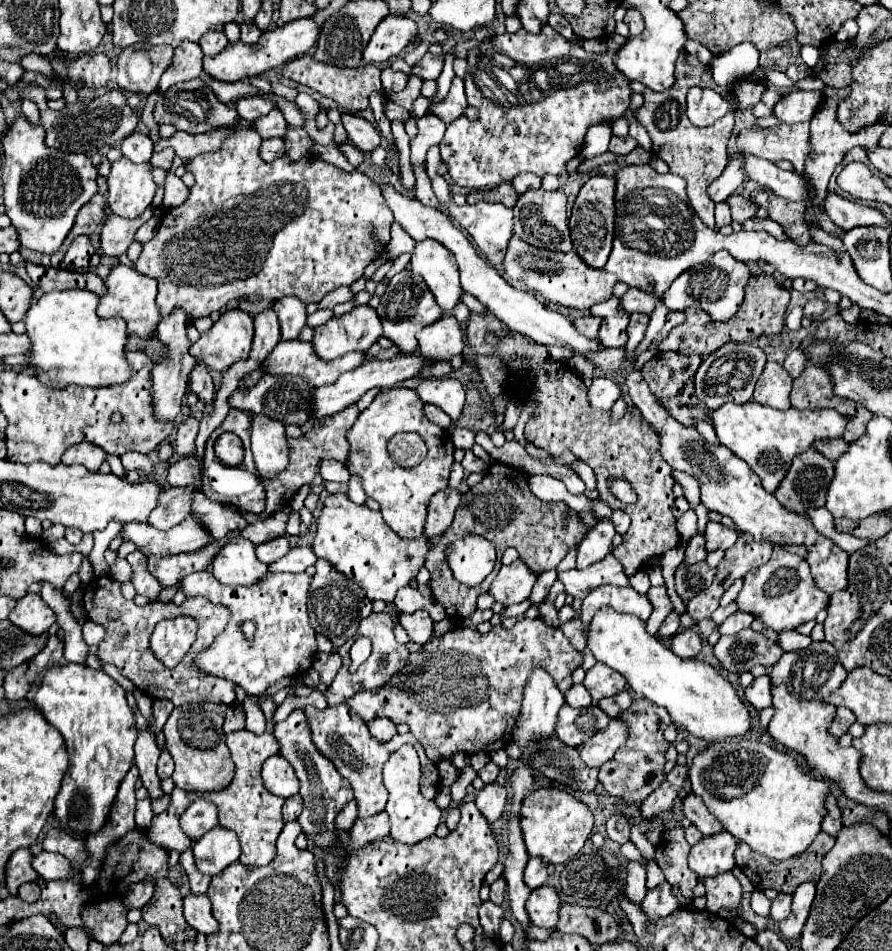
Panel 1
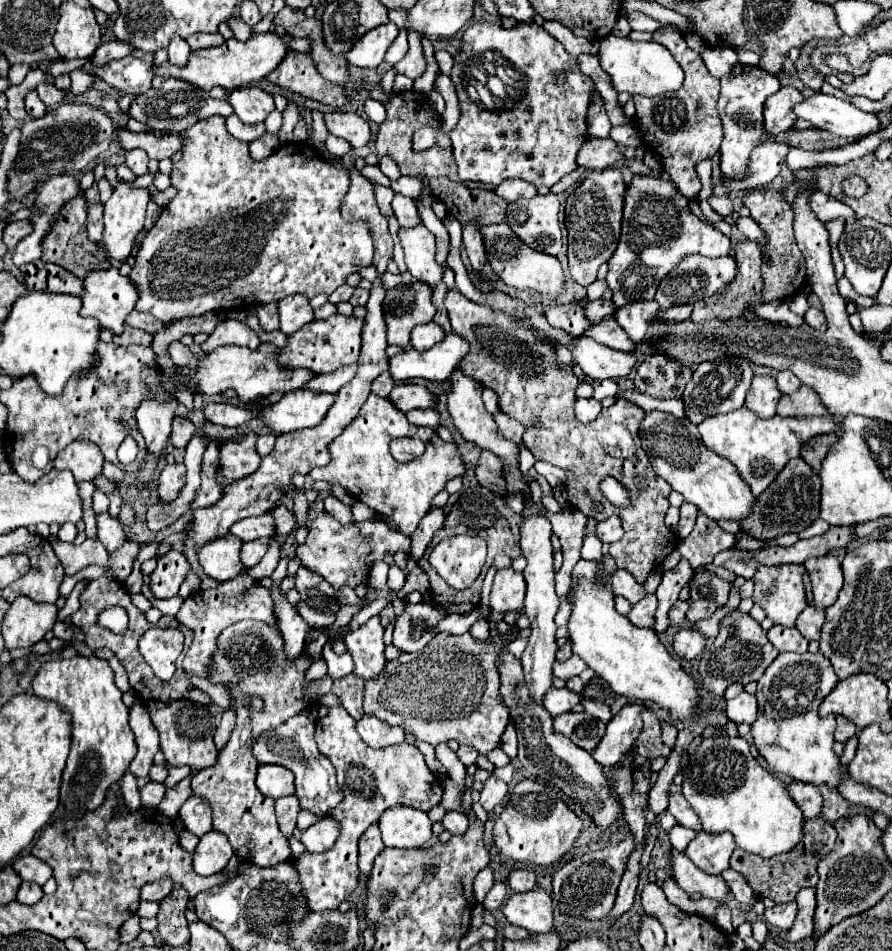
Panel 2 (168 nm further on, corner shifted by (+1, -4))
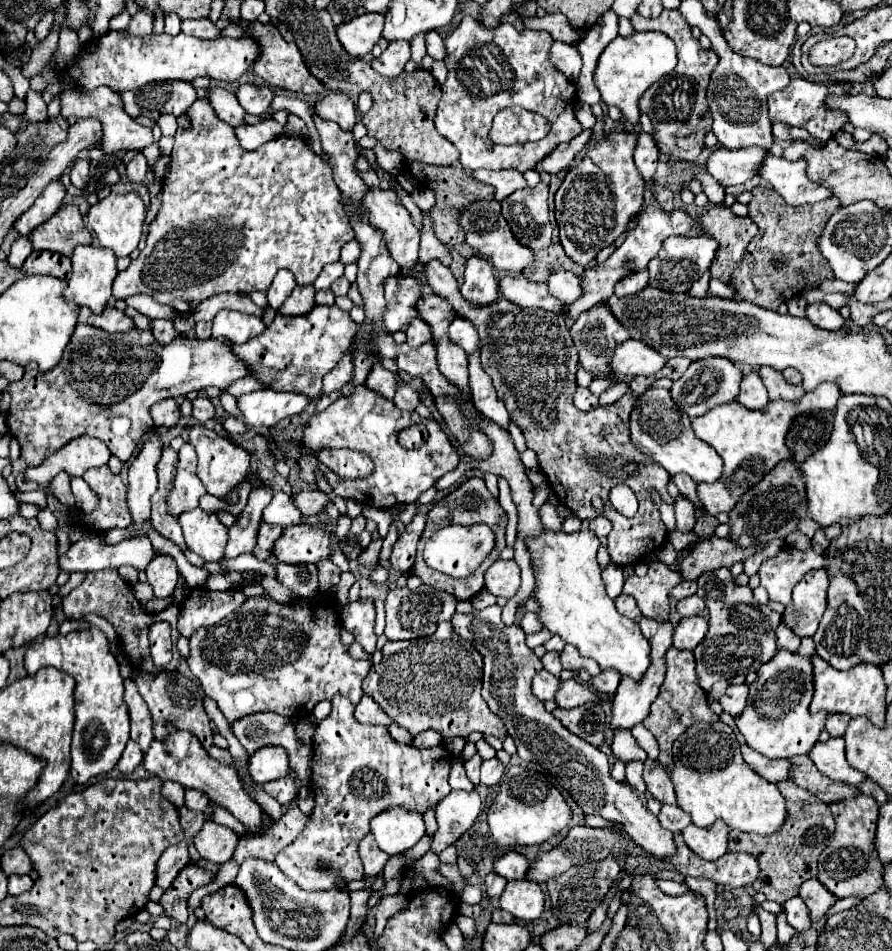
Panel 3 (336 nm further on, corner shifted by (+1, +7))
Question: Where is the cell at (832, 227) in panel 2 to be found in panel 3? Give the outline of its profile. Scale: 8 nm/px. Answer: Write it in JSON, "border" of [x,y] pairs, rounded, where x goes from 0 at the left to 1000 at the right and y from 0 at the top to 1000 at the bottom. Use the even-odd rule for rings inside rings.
{"border":[[[850,196],[845,198],[845,208],[839,215],[841,229],[850,236],[850,246],[836,261],[836,269],[825,282],[825,286],[818,290],[818,301],[825,305],[825,313],[839,315],[843,320],[850,320],[861,326],[870,326],[877,318],[883,318],[888,311],[895,311],[901,305],[917,303],[924,294],[933,294],[933,284],[928,282],[928,275],[919,269],[915,261],[915,252],[928,233],[928,227],[937,223],[942,215],[937,215],[937,208],[922,210],[917,215],[904,215],[904,217],[886,217],[877,206],[872,206],[870,200]],[[883,269],[883,278],[879,282],[868,282],[868,271]]]}

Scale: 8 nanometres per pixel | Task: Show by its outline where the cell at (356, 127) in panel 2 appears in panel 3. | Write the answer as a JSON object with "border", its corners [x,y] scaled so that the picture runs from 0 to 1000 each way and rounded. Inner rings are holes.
{"border":[[[370,97],[370,101],[359,103],[352,109],[354,118],[363,124],[363,126],[372,126],[377,128],[381,135],[395,137],[399,130],[399,111],[397,107],[388,101],[388,99],[374,99]]]}

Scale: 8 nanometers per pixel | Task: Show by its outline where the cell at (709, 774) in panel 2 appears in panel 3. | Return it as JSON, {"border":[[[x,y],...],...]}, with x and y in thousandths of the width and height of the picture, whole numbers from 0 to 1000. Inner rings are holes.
{"border":[[[780,759],[756,782],[756,808],[751,812],[758,845],[774,856],[776,866],[796,869],[809,860],[821,873],[861,879],[879,866],[881,845],[870,824],[848,816],[830,795],[830,782],[812,759]]]}

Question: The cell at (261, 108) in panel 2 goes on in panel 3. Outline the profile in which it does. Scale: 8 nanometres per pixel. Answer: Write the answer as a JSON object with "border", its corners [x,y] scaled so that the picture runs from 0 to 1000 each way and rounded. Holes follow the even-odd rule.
{"border":[[[274,88],[267,93],[265,97],[265,103],[269,107],[269,111],[278,118],[278,120],[285,120],[285,122],[291,122],[300,116],[307,99],[303,93],[298,90],[285,90],[285,88]]]}

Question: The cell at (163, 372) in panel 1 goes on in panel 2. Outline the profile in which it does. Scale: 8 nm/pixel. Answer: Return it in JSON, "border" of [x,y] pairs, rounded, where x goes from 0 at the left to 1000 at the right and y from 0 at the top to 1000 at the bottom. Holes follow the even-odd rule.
{"border":[[[164,417],[157,428],[152,430],[152,443],[155,443],[155,451],[164,462],[168,481],[161,489],[161,493],[155,497],[155,504],[166,508],[170,506],[170,497],[175,493],[175,485],[173,481],[182,478],[186,468],[188,468],[188,460],[193,453],[193,443],[195,443],[195,434],[200,428],[200,420],[191,417],[188,422],[177,422],[173,417]]]}

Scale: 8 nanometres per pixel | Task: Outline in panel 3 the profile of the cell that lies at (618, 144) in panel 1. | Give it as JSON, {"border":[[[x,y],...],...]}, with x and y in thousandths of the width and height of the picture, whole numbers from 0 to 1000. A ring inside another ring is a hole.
{"border":[[[655,137],[655,139],[648,141],[641,149],[637,149],[637,151],[626,151],[626,154],[621,156],[621,160],[614,162],[614,166],[605,168],[605,170],[599,175],[601,181],[623,183],[623,181],[637,177],[637,172],[643,168],[643,164],[646,164],[655,154],[657,154],[661,141],[664,141],[661,137]]]}

